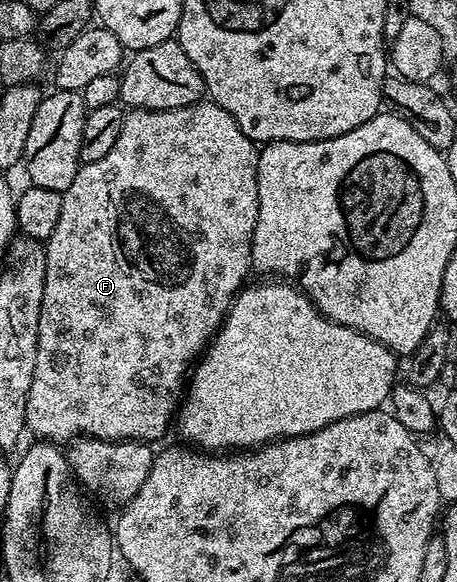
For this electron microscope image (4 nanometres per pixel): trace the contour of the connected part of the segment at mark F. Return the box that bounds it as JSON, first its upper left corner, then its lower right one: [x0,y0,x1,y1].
[25,99,259,443]

